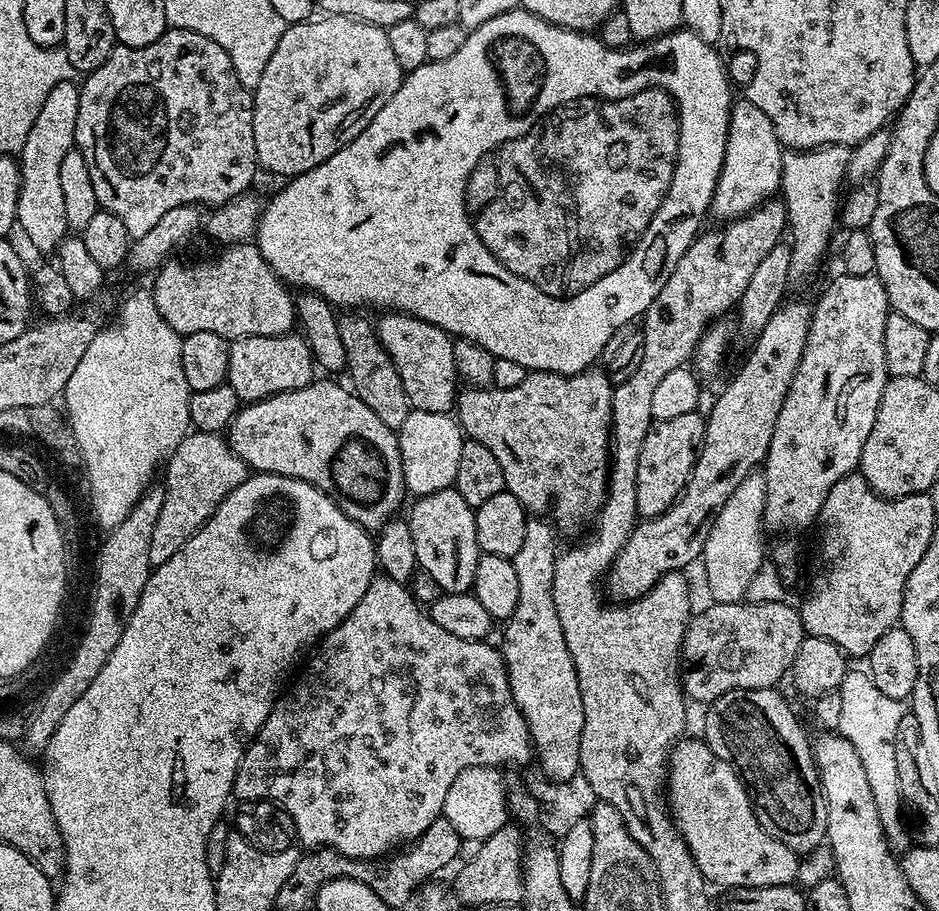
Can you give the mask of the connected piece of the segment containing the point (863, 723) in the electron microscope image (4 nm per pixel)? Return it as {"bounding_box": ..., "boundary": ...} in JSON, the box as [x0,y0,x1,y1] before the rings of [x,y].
{"bounding_box":[838,670,910,854],"boundary":[[[864,670],[847,672],[838,691],[842,698],[842,715],[838,722],[839,735],[845,736],[850,746],[858,750],[858,758],[862,758],[862,767],[866,769],[866,782],[870,782],[870,794],[874,794],[874,810],[878,810],[878,822],[882,822],[884,836],[897,853],[904,854],[908,852],[910,842],[908,828],[904,825],[904,816],[900,813],[904,796],[900,793],[901,757],[896,750],[896,739],[898,725],[902,723],[904,716],[909,715],[909,705],[903,700],[882,694],[869,673]]]}

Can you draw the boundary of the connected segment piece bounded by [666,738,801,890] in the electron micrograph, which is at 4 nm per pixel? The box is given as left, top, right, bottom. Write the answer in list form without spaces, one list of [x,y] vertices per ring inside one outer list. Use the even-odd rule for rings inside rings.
[[[684,738],[673,747],[668,758],[666,777],[666,799],[670,805],[670,815],[676,829],[682,834],[698,870],[702,870],[709,885],[735,890],[738,888],[757,888],[758,886],[782,886],[792,884],[798,874],[801,857],[790,846],[778,842],[758,822],[752,797],[744,786],[740,773],[729,761],[718,758],[714,750],[703,739]]]

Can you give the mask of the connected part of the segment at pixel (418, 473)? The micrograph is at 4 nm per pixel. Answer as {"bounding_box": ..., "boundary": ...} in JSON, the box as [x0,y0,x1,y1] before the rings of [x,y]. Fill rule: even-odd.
{"bounding_box":[398,409,466,495],"boundary":[[[411,409],[398,429],[398,438],[399,452],[403,458],[405,489],[411,495],[436,493],[455,483],[466,437],[459,421],[451,413]]]}

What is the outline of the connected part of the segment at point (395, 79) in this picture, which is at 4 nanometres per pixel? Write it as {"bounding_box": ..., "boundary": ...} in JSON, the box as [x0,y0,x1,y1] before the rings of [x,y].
{"bounding_box":[252,16,405,178],"boundary":[[[322,16],[303,20],[300,24],[287,25],[282,38],[278,38],[278,47],[274,49],[274,54],[270,54],[270,62],[266,62],[266,70],[262,70],[262,78],[258,78],[258,86],[252,92],[254,150],[257,165],[263,171],[265,168],[266,171],[273,172],[276,176],[284,176],[283,178],[291,178],[306,170],[314,170],[314,166],[318,166],[322,162],[326,162],[326,158],[338,154],[338,150],[342,150],[342,146],[346,146],[354,138],[358,138],[358,134],[362,134],[362,130],[366,130],[366,126],[370,126],[374,114],[378,114],[378,110],[382,110],[382,106],[386,106],[386,102],[390,102],[390,98],[394,98],[394,94],[400,88],[400,81],[404,79],[405,75],[404,69],[400,68],[398,61],[394,59],[387,31],[370,22],[355,20],[352,16]]]}

